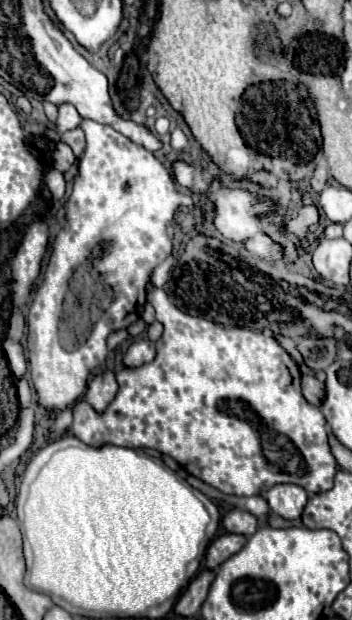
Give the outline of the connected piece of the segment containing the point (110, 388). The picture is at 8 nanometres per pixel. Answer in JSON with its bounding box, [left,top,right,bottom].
[86,371,118,413]

